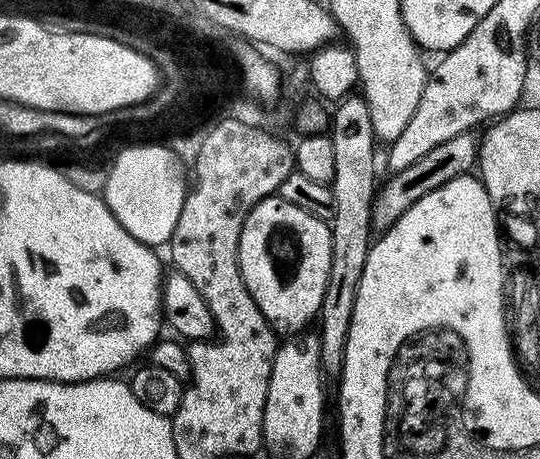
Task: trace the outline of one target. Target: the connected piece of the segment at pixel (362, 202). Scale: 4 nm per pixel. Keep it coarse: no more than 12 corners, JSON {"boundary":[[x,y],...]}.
{"boundary":[[366,100],[333,108],[332,266],[323,372],[341,376],[372,242],[376,136]]}

